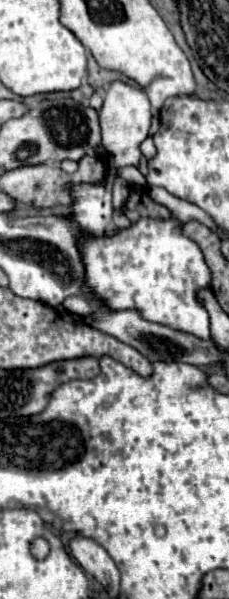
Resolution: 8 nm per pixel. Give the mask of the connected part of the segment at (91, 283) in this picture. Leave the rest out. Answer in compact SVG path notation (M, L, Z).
M144 217L114 237L88 239L82 245L86 293L90 299L102 299L110 309L138 309L148 321L210 339L208 311L196 297L196 289L210 285L210 269L198 245L182 237L180 225L176 217L162 221Z

